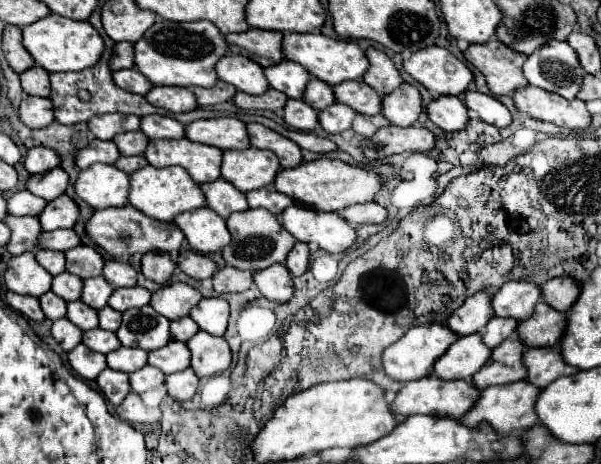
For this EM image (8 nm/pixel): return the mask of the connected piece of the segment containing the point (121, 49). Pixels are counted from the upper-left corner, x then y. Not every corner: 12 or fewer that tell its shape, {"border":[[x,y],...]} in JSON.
{"border":[[116,43],[112,71],[134,67],[134,43]]}

